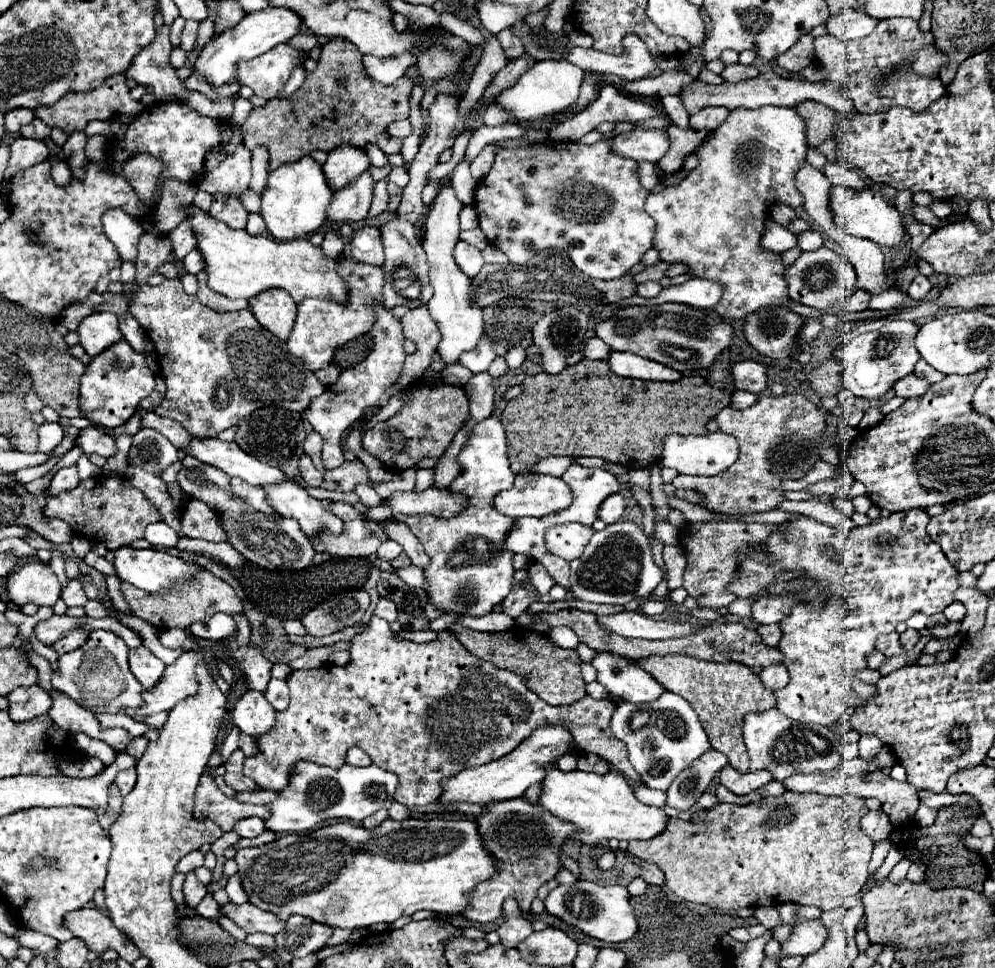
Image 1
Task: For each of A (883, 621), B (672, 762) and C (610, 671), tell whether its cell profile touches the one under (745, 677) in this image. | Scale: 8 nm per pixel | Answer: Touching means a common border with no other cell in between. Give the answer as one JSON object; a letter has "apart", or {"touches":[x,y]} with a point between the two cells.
{"A":{"touches":[775,698]},"B":{"touches":[695,712]},"C":{"touches":[651,675]}}

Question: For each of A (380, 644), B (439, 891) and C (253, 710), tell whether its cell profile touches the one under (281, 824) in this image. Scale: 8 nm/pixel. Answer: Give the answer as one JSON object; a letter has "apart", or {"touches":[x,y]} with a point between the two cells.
{"A":{"touches":[314,763]},"B":{"touches":[299,832]},"C":"apart"}

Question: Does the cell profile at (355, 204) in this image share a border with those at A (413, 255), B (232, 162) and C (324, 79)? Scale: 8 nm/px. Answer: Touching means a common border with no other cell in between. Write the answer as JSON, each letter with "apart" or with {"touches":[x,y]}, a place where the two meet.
{"A":"apart","B":"apart","C":"apart"}

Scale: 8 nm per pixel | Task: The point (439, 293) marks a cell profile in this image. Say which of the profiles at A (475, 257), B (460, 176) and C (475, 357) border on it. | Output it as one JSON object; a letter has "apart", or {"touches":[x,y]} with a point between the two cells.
{"A":{"touches":[456,262]},"B":{"touches":[454,192]},"C":{"touches":[471,349]}}

